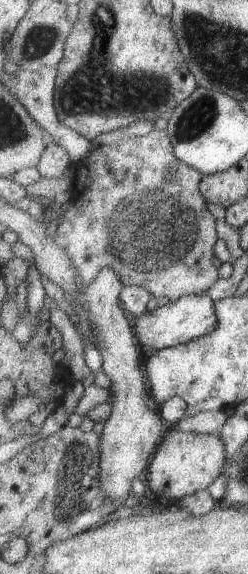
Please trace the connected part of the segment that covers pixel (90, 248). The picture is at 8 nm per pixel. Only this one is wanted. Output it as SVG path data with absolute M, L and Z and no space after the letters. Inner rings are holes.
M153 129L147 135L131 136L106 146L97 145L96 150L94 148L92 154L88 155L86 166L89 168L92 183L88 188L84 189L83 192L76 192L76 194L74 194L74 200L72 200L70 208L68 208L65 214L62 214L58 228L54 233L56 242L58 242L60 248L66 250L66 254L68 254L70 260L72 260L72 264L76 266L78 284L80 284L80 286L86 287L92 284L104 268L113 268L118 273L118 276L120 276L124 285L138 285L144 287L155 297L160 296L160 298L167 298L168 302L176 302L183 296L200 296L218 282L220 272L218 272L219 266L216 266L214 246L216 246L216 242L218 242L219 231L217 220L212 216L212 212L208 210L207 200L200 190L200 184L204 174L196 170L196 168L184 164L184 162L176 156L175 148L167 129Z

